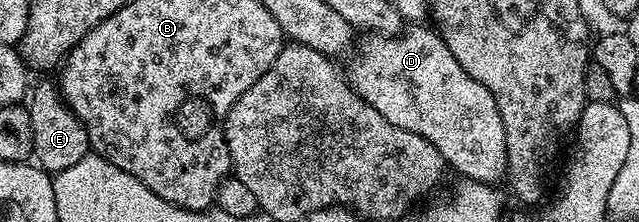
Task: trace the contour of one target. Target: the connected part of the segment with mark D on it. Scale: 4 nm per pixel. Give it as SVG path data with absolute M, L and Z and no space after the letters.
M426 26L407 27L397 36L363 35L356 48L358 57L348 67L350 85L364 102L368 102L368 106L372 106L372 110L384 114L392 126L400 126L400 130L420 134L420 138L432 142L447 165L459 172L459 177L497 185L498 179L501 181L506 174L506 143L504 122L500 119L496 98L492 98L492 94L488 94L488 90L484 90L484 86L480 86L480 82L476 82L456 58L452 58L452 50L448 50L433 27L422 27Z

